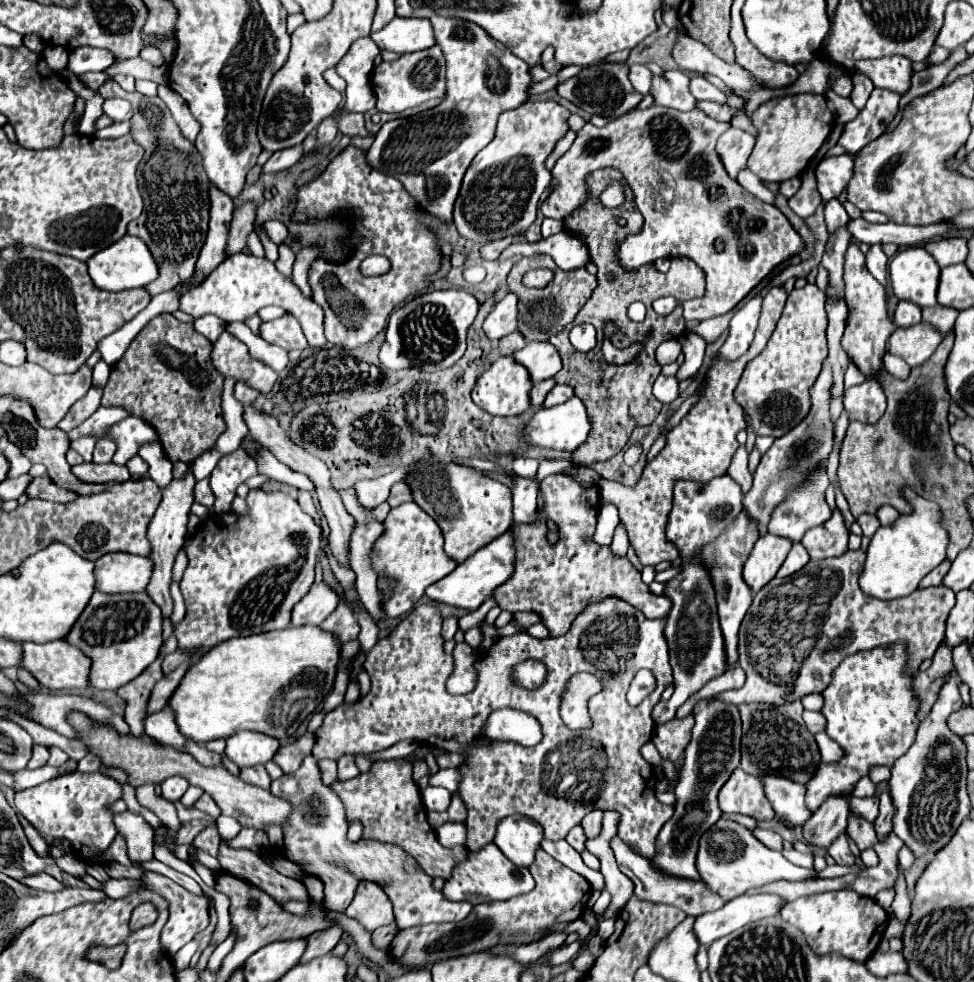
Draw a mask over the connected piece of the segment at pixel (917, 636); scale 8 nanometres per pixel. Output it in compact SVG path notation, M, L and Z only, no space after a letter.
M846 551L840 557L810 561L800 573L790 577L776 577L764 589L754 595L754 601L740 625L740 667L746 671L746 685L736 691L724 691L720 697L726 703L772 703L784 705L796 699L802 699L808 693L822 693L830 683L832 669L852 653L874 649L876 645L890 645L892 641L904 639L908 641L908 669L918 671L920 663L932 657L944 639L944 621L952 611L956 597L946 585L916 589L908 597L900 601L876 601L874 597L864 597L860 593L858 577L860 567L864 567L866 553L864 551Z

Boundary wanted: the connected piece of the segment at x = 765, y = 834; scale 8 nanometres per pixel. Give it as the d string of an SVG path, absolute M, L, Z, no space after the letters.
M754 829L754 835L770 849L774 851L782 851L782 837L770 829Z

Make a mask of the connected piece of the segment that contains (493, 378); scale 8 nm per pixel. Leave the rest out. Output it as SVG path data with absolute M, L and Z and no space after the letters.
M498 357L476 381L472 389L472 401L488 411L490 415L520 415L530 407L530 389L532 389L532 379L528 377L528 371L524 365L520 365L514 357Z

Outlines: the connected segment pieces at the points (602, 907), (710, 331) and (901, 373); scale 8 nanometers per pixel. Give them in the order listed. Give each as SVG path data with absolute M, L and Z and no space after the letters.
M602 891L600 897L593 906L593 911L596 911L596 915L598 915L596 929L598 929L598 923L602 921L602 915L604 915L604 911L606 911L606 909L608 909L608 905L610 905L610 899L612 899L612 895L610 895L608 891Z
M734 307L732 311L728 311L728 313L720 315L720 317L712 317L712 319L700 321L698 327L694 327L694 329L690 329L690 331L696 333L696 335L702 335L702 339L704 339L706 343L714 343L714 341L728 329L730 319L734 317L736 311L738 311L738 307Z
M884 353L884 367L898 379L906 379L910 373L910 367L900 357L896 357L892 353Z

